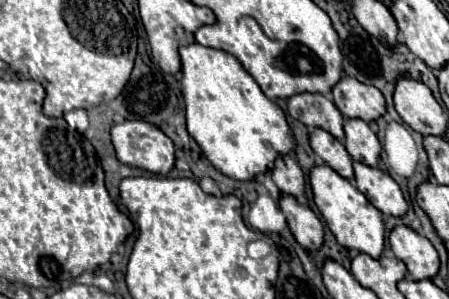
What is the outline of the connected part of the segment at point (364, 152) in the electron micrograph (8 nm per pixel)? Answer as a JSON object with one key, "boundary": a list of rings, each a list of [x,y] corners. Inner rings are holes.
{"boundary":[[[346,119],[344,133],[346,133],[344,147],[352,155],[352,159],[374,167],[378,163],[382,145],[376,133],[370,129],[370,125],[362,119]]]}

